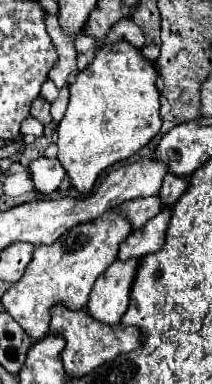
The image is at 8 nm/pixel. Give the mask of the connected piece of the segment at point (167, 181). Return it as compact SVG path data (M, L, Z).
M168 173L168 175L164 177L162 189L160 189L160 193L158 193L158 197L162 199L162 203L160 203L162 209L174 205L174 203L182 197L182 193L186 191L186 187L188 187L186 179L182 179L182 177L174 177L174 175Z

